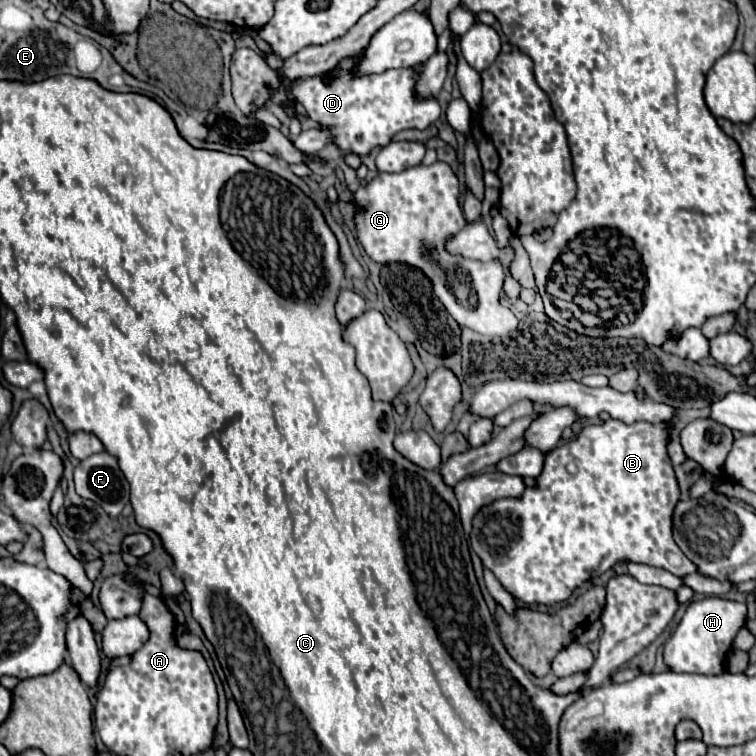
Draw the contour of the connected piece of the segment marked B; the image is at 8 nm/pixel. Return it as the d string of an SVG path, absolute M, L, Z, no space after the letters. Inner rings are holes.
M611 418L599 426L585 426L577 438L551 450L545 456L537 488L527 488L523 498L501 498L481 508L473 520L471 546L511 596L527 606L551 606L565 602L585 580L603 574L619 560L665 568L675 576L697 572L671 534L671 516L677 502L679 486L667 458L667 426L623 424Z

